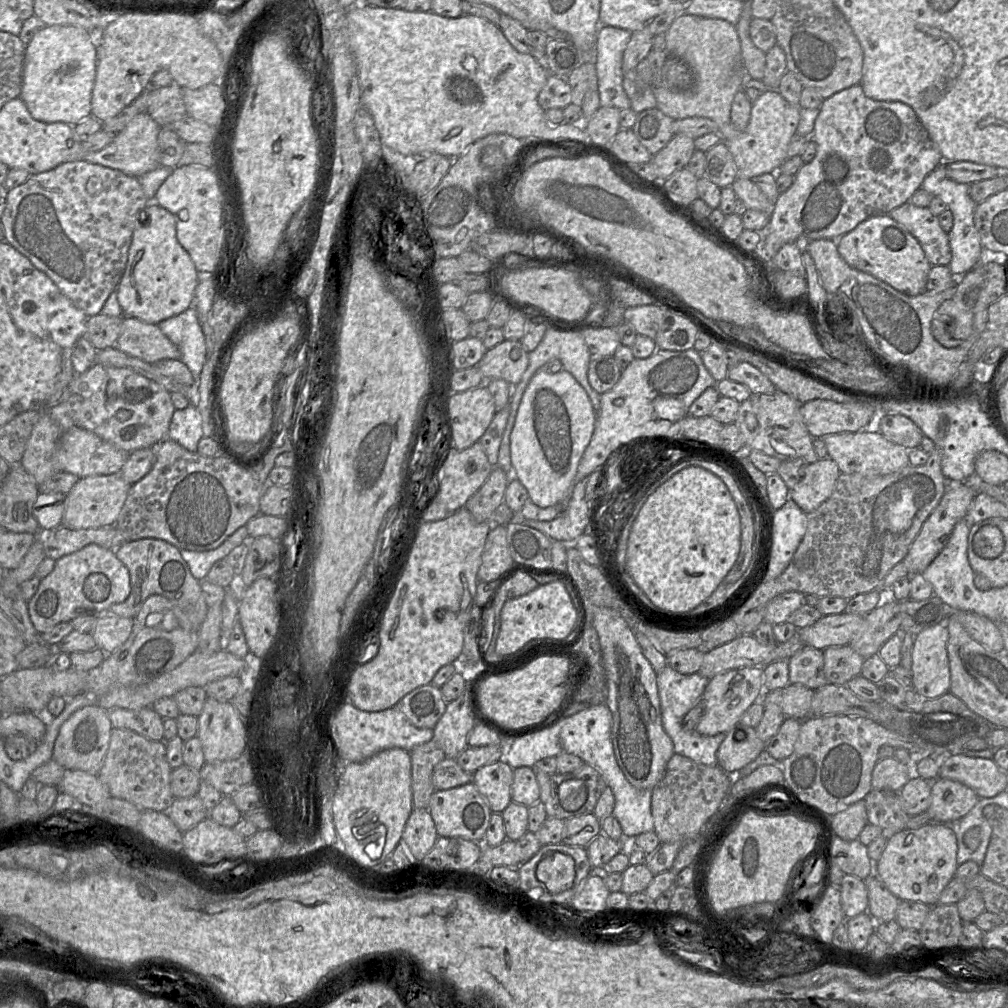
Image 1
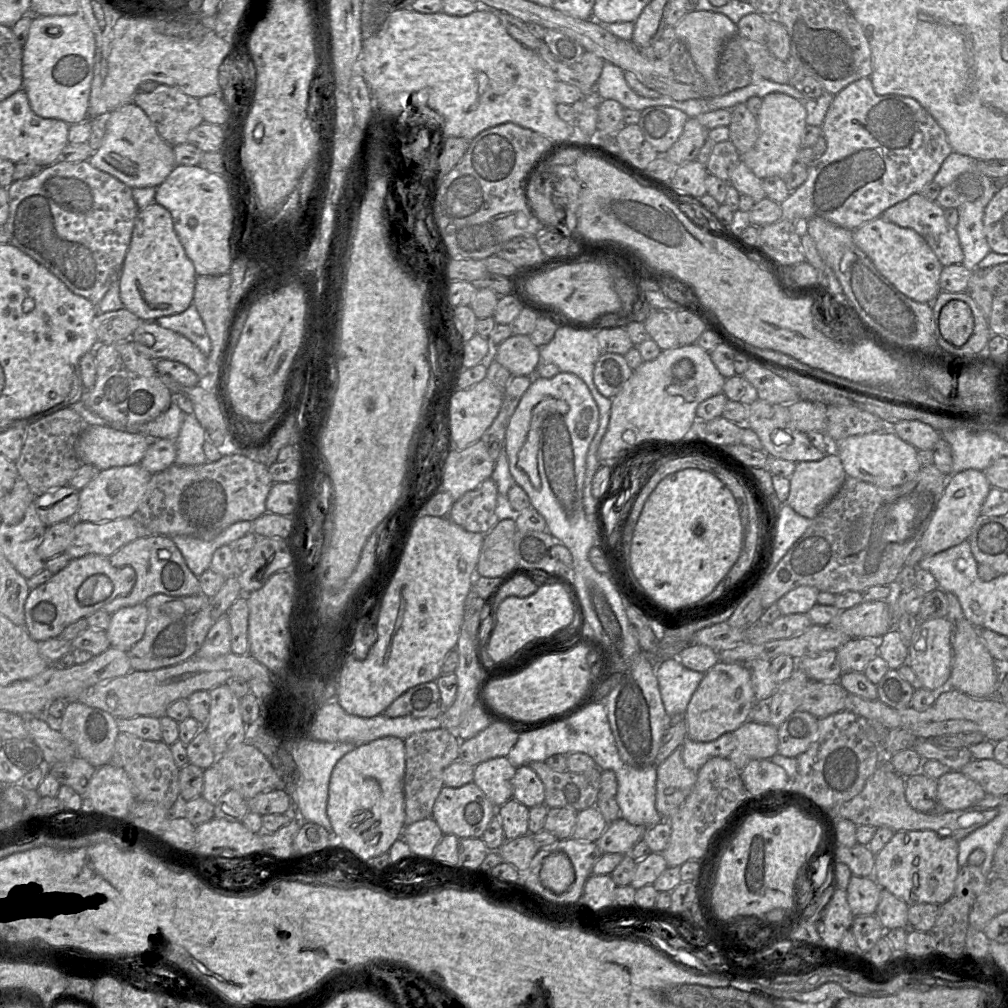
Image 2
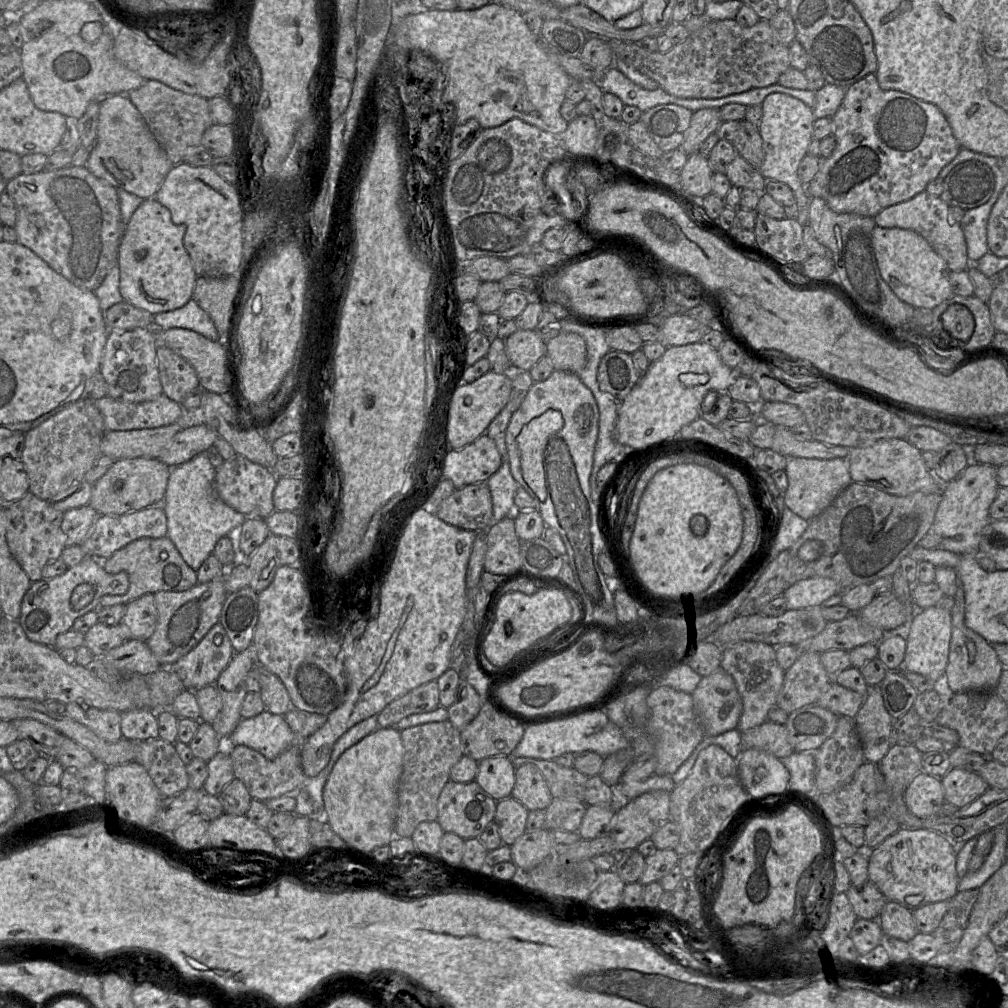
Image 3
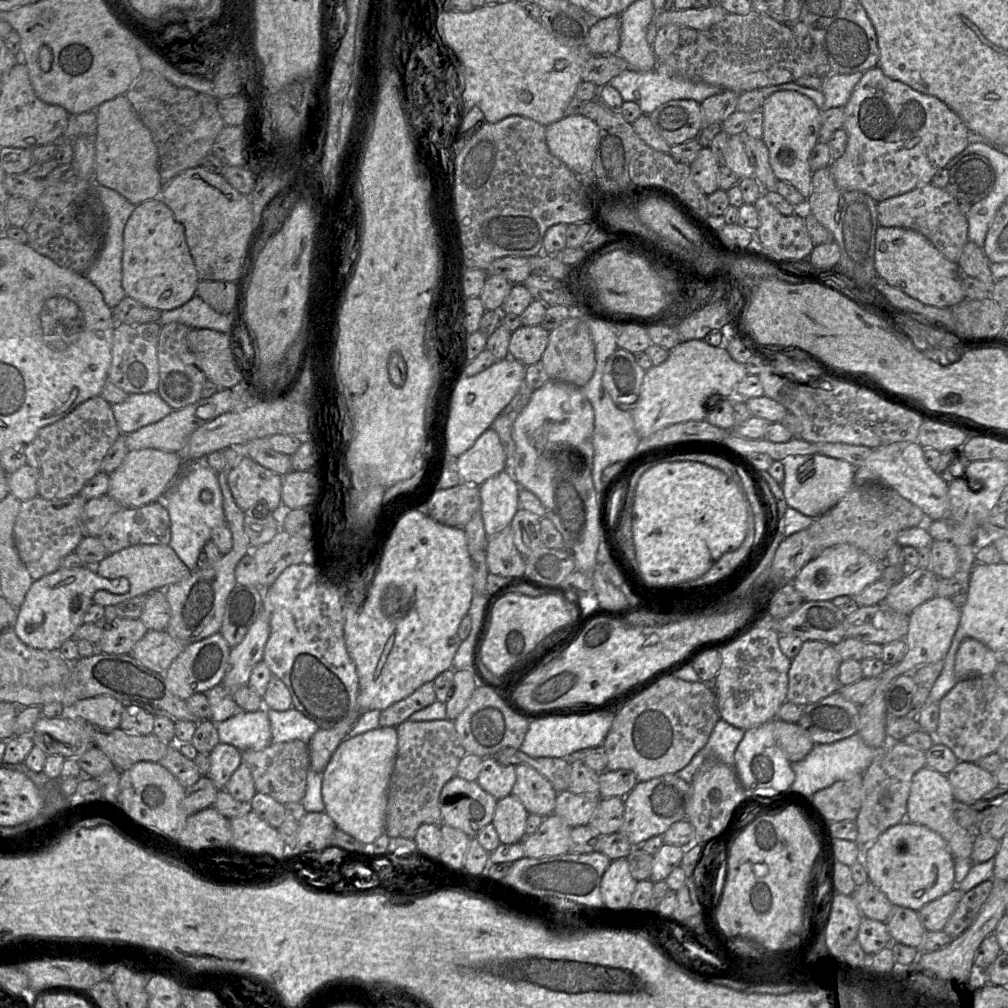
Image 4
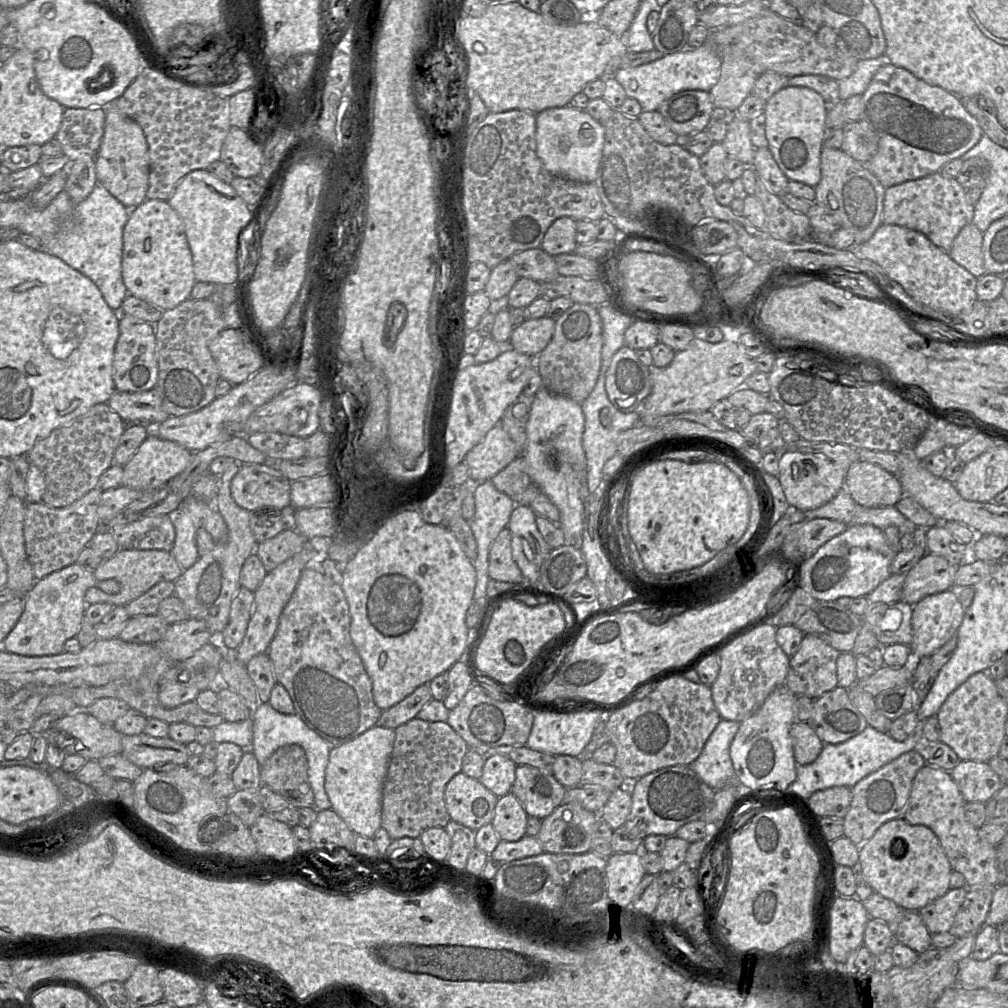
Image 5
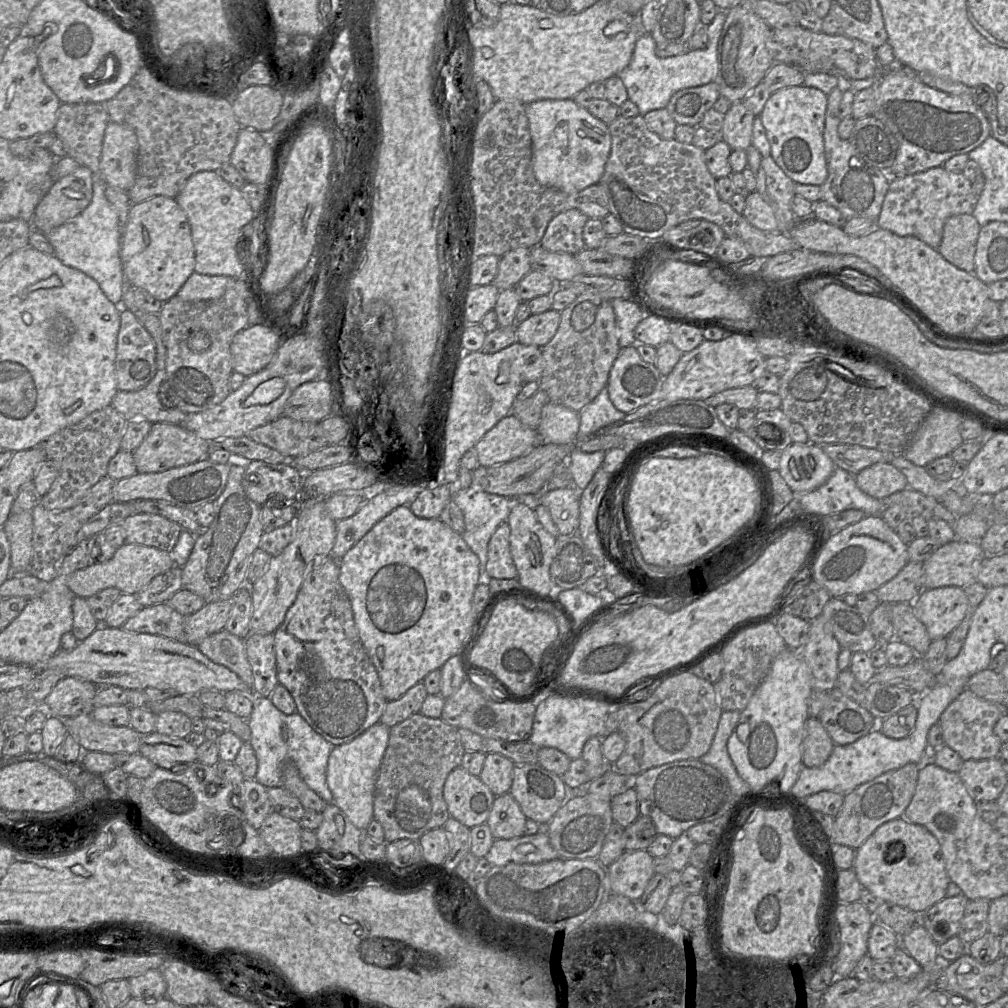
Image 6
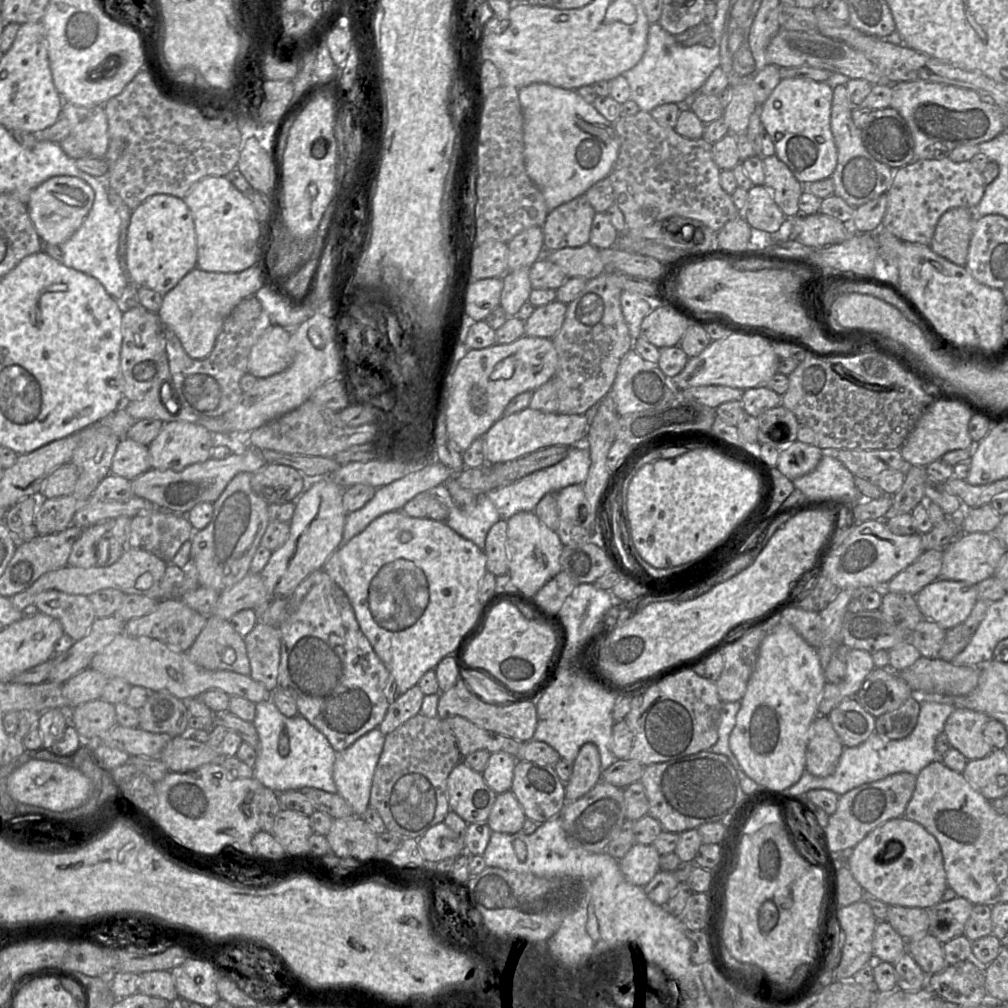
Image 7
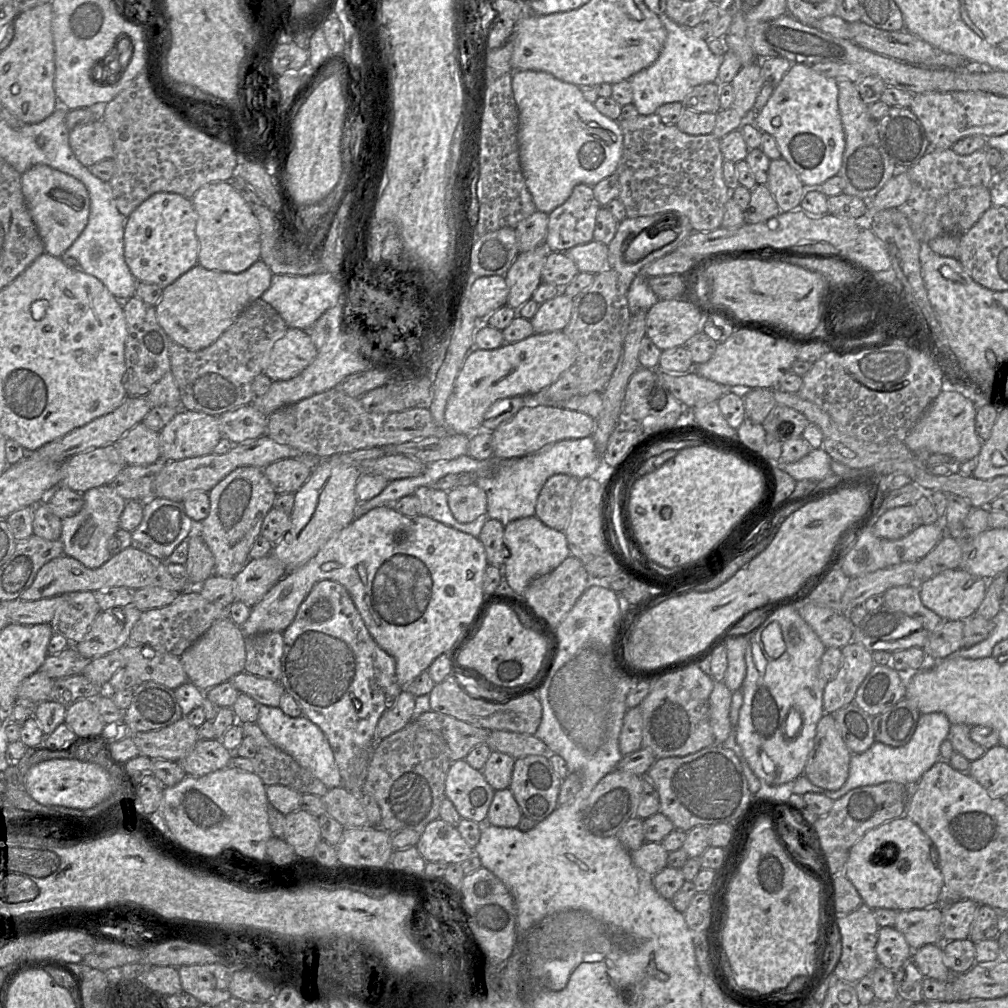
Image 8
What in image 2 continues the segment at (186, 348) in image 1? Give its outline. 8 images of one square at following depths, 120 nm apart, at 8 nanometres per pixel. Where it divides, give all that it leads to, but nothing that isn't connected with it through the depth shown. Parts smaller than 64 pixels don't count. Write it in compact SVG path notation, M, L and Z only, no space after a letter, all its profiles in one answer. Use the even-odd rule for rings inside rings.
M192 303L184 312L160 317L157 324L189 339L206 357L211 352L211 340L196 306Z

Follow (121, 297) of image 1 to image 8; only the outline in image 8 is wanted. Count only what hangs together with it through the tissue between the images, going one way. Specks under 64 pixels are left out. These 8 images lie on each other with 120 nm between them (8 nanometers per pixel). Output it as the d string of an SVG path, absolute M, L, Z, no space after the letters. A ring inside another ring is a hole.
M172 192L152 194L127 218L124 232L125 261L138 282L166 288L198 264L197 213L191 198Z

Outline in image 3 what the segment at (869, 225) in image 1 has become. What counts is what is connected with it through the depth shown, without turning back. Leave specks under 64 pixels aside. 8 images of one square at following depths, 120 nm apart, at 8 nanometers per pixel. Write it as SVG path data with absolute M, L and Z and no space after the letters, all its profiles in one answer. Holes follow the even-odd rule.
M876 225L872 232L872 245L883 280L903 302L914 308L933 309L953 296L948 266L920 234L909 229Z

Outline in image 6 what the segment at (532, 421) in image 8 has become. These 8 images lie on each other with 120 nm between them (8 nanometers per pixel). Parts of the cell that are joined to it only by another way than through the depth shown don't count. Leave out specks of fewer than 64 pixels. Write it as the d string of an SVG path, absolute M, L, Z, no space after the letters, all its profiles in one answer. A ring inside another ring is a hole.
M508 414L475 445L480 466L500 465L526 455L539 443L537 428L522 424Z

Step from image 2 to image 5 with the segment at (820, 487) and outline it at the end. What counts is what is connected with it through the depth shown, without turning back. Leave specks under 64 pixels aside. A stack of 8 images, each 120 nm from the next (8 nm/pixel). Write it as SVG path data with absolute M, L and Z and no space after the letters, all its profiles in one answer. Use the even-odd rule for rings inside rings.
M786 452L779 455L777 478L791 508L805 512L819 508L832 500L845 486L846 471L847 469L827 458L815 454Z

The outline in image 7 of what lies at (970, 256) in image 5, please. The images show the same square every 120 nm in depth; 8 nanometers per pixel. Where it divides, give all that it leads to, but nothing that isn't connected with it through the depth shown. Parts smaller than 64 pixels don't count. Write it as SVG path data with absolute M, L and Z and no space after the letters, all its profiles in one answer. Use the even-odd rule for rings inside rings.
M952 208L939 219L929 247L950 262L965 266L976 220L973 210Z

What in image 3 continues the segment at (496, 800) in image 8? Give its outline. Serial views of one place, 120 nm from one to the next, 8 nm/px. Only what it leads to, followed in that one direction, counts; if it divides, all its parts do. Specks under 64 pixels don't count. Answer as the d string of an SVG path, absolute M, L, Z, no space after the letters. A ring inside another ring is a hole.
M513 797L497 801L494 822L503 844L511 846L526 832L528 813L529 810Z

